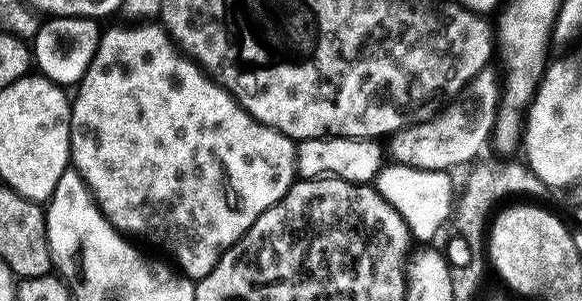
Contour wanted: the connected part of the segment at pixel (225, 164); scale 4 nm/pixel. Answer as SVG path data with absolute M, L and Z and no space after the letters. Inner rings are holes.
M137 21L129 26L133 27L113 27L110 31L109 28L102 30L101 40L95 49L95 57L91 61L87 73L81 78L81 82L76 84L75 91L77 91L77 96L75 94L72 96L71 110L69 113L69 153L71 156L71 163L75 170L81 174L82 181L85 182L85 186L89 188L89 192L93 194L93 198L97 201L97 207L103 214L105 214L106 221L108 221L112 227L117 228L118 231L124 233L126 236L134 237L133 235L138 235L139 238L146 239L147 242L154 243L157 247L162 247L162 249L170 255L168 258L179 268L180 274L196 281L203 277L207 277L207 273L211 273L211 269L215 269L215 265L219 261L219 257L223 252L226 251L232 243L240 241L241 236L244 235L246 229L249 228L249 226L252 225L252 223L256 221L267 208L278 203L279 200L289 192L289 188L293 186L295 176L297 175L297 149L294 140L288 139L286 135L279 133L275 129L271 129L267 125L263 125L258 119L252 119L251 116L241 108L241 104L238 103L233 96L225 92L214 79L209 78L209 76L206 75L205 72L180 49L177 43L174 42L172 36L169 35L168 31L160 22Z

